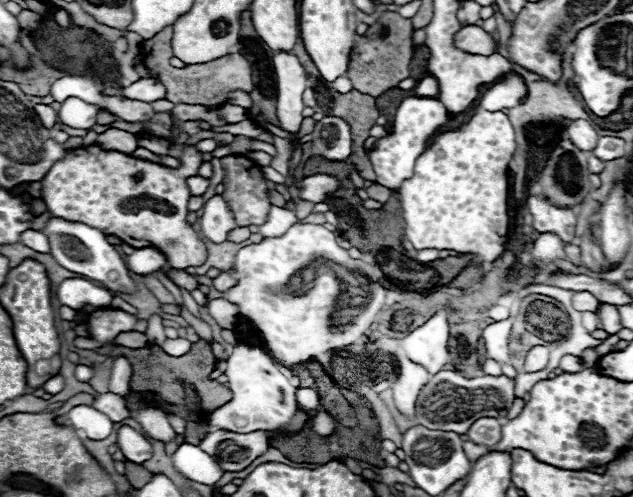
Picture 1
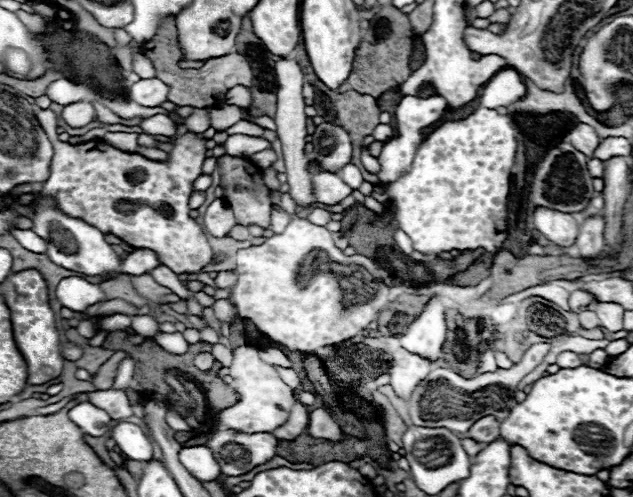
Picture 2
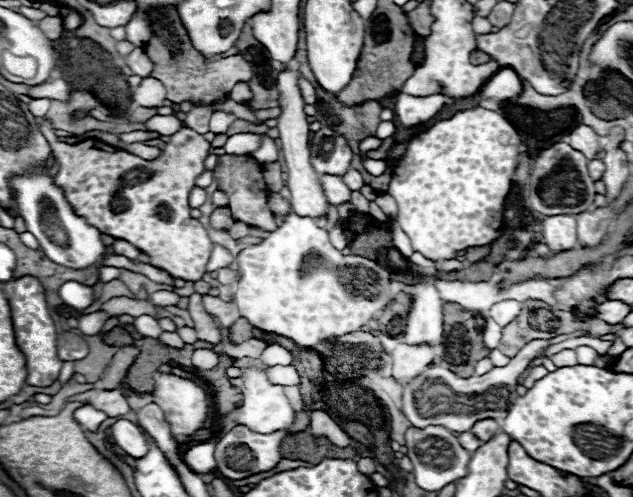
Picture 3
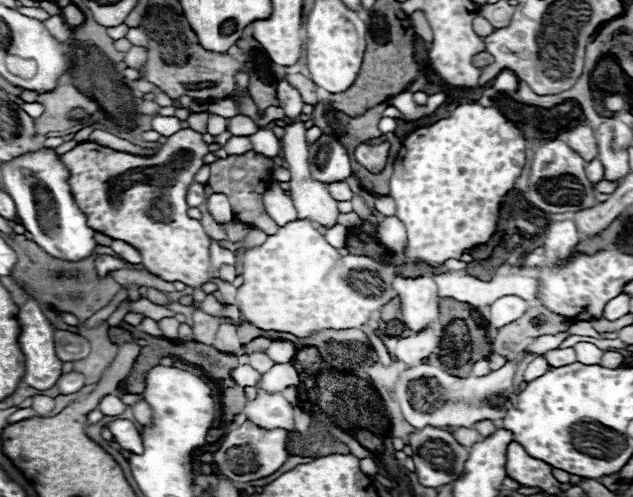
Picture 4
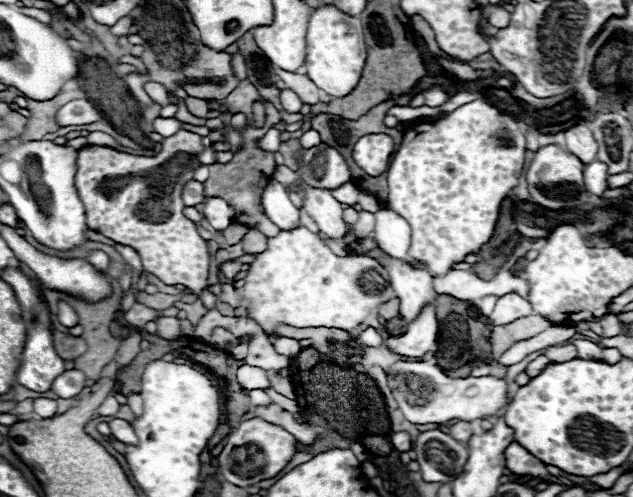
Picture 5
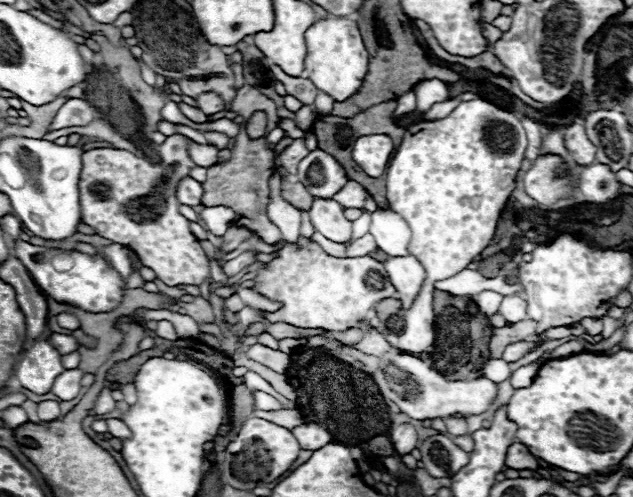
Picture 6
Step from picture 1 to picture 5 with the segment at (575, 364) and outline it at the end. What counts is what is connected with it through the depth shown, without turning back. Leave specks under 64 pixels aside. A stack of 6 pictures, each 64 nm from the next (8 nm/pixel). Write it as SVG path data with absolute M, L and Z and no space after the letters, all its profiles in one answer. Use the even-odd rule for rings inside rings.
M574 344L552 346L552 348L548 348L544 354L546 354L546 358L548 358L550 362L568 362L568 360L572 360L572 358L576 358L576 356L578 356L578 352L576 352L576 346L574 346Z

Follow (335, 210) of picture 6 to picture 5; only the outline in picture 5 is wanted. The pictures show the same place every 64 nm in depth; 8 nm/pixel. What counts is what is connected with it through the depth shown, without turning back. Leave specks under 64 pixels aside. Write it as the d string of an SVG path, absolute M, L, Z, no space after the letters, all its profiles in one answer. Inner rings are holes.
M300 180L298 184L306 192L306 198L302 202L302 212L306 212L318 224L322 234L334 240L342 240L350 230L350 226L342 220L342 204L334 200L328 190L310 188Z

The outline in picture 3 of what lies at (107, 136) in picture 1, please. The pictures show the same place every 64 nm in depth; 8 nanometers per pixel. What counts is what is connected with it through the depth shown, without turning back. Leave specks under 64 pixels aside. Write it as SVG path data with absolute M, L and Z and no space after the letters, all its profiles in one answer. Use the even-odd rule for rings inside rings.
M138 130L138 132L130 132L130 134L120 134L118 138L122 142L126 142L126 144L132 144L132 142L146 142L152 140L152 138L158 138L158 136L160 136L158 132L142 132L142 130Z

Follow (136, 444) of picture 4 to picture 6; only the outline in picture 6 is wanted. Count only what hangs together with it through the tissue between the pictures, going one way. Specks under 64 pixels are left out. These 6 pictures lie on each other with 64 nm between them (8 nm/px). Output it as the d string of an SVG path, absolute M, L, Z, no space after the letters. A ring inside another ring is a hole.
M110 418L110 420L106 420L106 424L108 424L108 432L110 432L114 438L120 438L120 440L130 438L130 430L128 430L128 426L126 426L122 420Z

